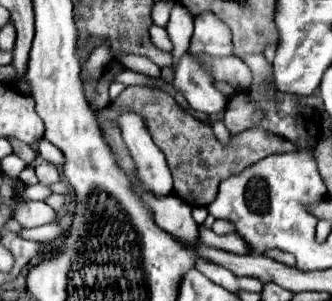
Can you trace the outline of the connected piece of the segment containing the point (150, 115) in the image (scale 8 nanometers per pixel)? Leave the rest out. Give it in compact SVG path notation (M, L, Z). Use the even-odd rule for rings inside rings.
M146 86L126 88L122 92L122 96L118 98L118 102L104 108L98 114L98 118L116 120L124 108L142 114L142 118L146 120L146 128L152 134L152 140L166 154L166 162L174 176L176 196L190 202L190 206L208 206L216 198L216 192L218 192L218 186L222 180L226 180L232 174L242 172L246 166L258 162L260 158L266 158L270 154L298 150L298 144L294 144L282 136L276 136L264 128L250 128L250 130L234 136L230 146L222 146L216 140L212 126L208 122L196 118L192 112L182 108L170 94L156 90L156 88L146 88Z

